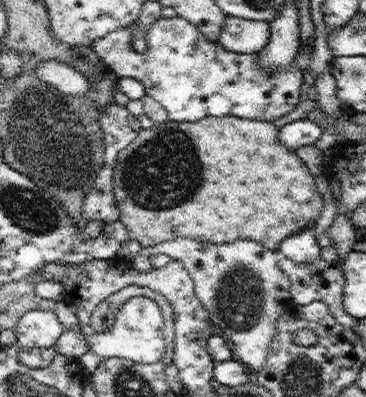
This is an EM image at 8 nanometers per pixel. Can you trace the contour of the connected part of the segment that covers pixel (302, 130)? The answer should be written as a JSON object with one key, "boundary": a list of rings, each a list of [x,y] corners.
{"boundary":[[[300,119],[279,128],[278,141],[288,149],[300,149],[304,145],[314,145],[325,129],[316,121]]]}

